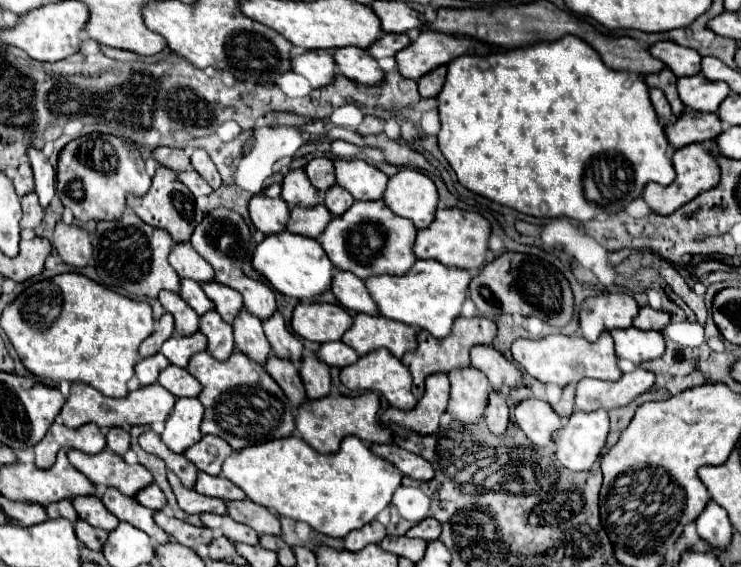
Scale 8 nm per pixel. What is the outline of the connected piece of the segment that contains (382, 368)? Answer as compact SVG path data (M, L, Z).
M378 349L360 357L354 365L348 365L346 369L340 371L340 381L350 391L376 391L384 395L392 407L398 407L398 409L412 409L416 405L416 397L410 391L412 377L408 369L402 365L402 361L396 359L388 349Z

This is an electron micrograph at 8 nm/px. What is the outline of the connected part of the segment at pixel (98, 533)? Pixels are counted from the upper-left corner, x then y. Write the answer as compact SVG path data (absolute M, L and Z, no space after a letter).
M78 519L78 523L74 523L74 529L76 529L76 535L78 539L92 551L102 551L102 545L106 543L106 537L108 533L102 531L102 529L92 529L92 525L88 525L86 521Z

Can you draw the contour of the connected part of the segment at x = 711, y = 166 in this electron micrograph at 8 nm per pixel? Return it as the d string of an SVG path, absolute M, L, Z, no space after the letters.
M692 143L692 145L686 145L686 147L678 149L674 153L672 161L674 161L674 169L676 169L676 181L672 185L668 185L668 187L662 187L662 185L656 185L656 183L648 183L644 193L642 193L642 199L658 215L674 213L680 205L690 203L694 197L698 197L698 193L704 193L706 189L712 189L720 181L720 169L718 169L716 159L700 143Z

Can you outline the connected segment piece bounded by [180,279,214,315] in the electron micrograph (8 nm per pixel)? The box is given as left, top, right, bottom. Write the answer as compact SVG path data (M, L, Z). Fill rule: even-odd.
M182 279L182 289L180 289L180 297L198 313L204 315L208 311L214 311L214 303L206 297L206 293L202 291L202 285L190 279Z

